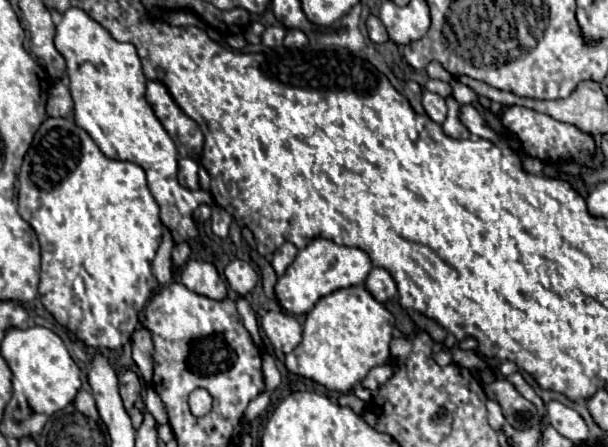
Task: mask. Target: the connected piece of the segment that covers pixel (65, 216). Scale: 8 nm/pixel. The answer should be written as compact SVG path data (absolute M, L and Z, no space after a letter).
M49 116L41 128L37 130L33 144L23 160L21 172L19 172L19 216L31 224L31 228L35 230L39 244L41 244L41 284L39 284L39 298L43 302L43 306L53 314L53 318L63 324L65 328L69 328L71 332L77 334L79 340L83 340L87 346L93 348L121 348L131 334L137 330L139 322L141 322L141 312L145 302L151 298L151 292L157 290L159 282L153 278L151 274L151 262L155 258L155 252L161 244L161 232L163 232L163 224L159 218L159 206L155 202L155 198L151 196L149 188L147 188L147 178L145 172L139 164L133 162L123 162L123 160L111 160L107 158L99 146L91 140L91 136L79 128L73 118L53 118Z

